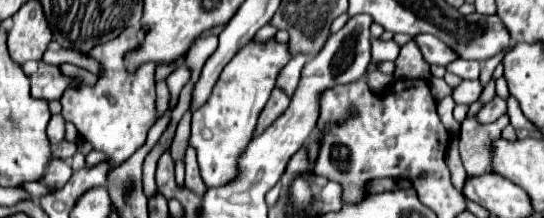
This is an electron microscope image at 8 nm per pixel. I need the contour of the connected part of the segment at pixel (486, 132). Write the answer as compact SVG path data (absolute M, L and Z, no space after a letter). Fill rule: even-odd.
M470 116L462 122L460 156L466 174L484 174L490 170L490 150L486 150L486 142L500 138L504 126L508 126L508 116L502 116L494 124L480 124L476 116Z

